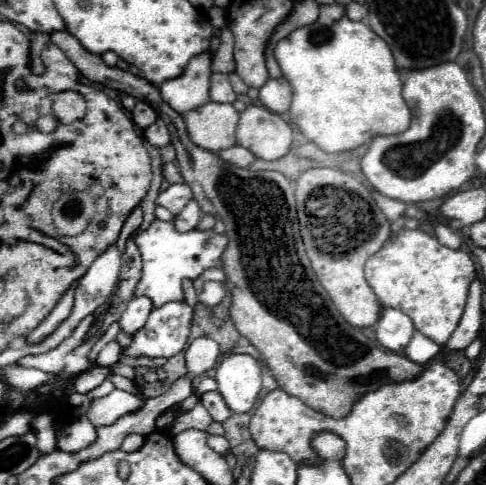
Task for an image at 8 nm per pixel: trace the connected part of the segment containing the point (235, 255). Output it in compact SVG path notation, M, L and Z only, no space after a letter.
M66 30L52 32L50 42L70 58L84 78L148 102L168 124L180 174L192 188L194 200L204 212L222 218L226 224L230 244L222 256L222 268L232 294L230 318L238 332L258 348L282 390L326 416L344 418L352 404L366 392L386 382L412 380L422 372L420 364L402 354L378 348L376 342L370 342L370 338L346 324L340 316L310 268L298 232L294 186L286 176L280 172L254 172L222 162L216 154L198 148L188 138L184 118L160 98L160 92L148 80L108 68L100 56L84 50Z

